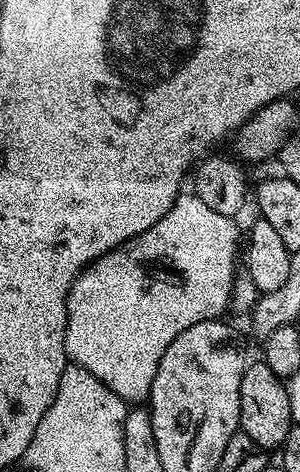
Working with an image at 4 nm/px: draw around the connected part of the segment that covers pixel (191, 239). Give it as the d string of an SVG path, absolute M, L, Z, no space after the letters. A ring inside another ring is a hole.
M182 192L178 194L173 207L151 228L147 228L147 232L138 234L137 237L129 239L128 242L123 242L121 245L116 246L115 249L109 250L102 258L96 258L93 262L90 262L81 271L81 275L73 281L71 305L67 312L67 321L65 321L65 352L68 361L74 366L82 366L91 376L97 377L99 381L105 384L111 392L121 397L124 402L128 404L144 403L149 397L149 390L155 380L160 360L162 360L163 354L167 352L171 340L175 340L175 336L179 336L184 330L191 328L195 324L220 319L222 317L221 313L225 309L230 309L235 285L233 269L236 268L237 264L239 266L237 224L234 219L207 208L207 204L203 204L203 200L199 200L196 193L189 192L188 194L188 192Z

